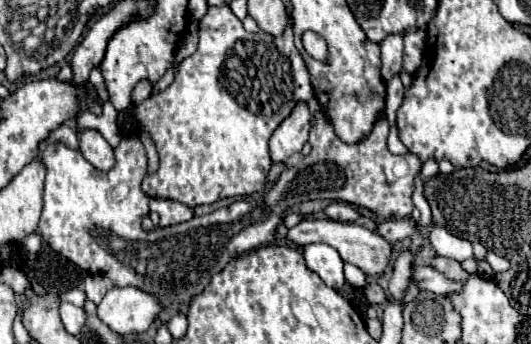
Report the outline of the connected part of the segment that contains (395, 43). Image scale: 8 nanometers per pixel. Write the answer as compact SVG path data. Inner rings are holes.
M389 34L381 42L381 60L383 60L383 78L389 82L393 74L401 70L401 60L403 60L403 36L401 34Z

